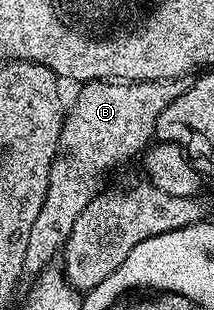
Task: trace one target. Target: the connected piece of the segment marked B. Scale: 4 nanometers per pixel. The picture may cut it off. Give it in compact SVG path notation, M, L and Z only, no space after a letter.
M187 75L181 76L178 80L126 80L123 82L119 80L90 80L79 85L80 93L77 94L76 101L73 104L71 101L70 107L67 109L64 117L64 125L60 131L60 148L56 151L56 157L50 166L50 182L46 190L46 202L42 202L42 210L38 210L38 219L34 221L34 226L30 226L30 242L26 242L25 273L31 274L33 272L33 274L39 274L55 261L52 260L55 256L57 259L58 253L63 249L64 244L68 240L68 235L74 226L74 222L78 222L78 214L82 214L82 210L86 210L86 206L98 195L98 187L96 188L96 186L100 182L100 175L103 172L110 171L111 168L118 167L119 164L124 163L131 156L139 157L144 149L153 143L154 137L156 136L156 123L158 122L158 118L162 118L162 110L166 110L166 106L170 106L170 102L174 102L174 98L178 98L178 94L186 91L191 86L192 81L193 77Z

